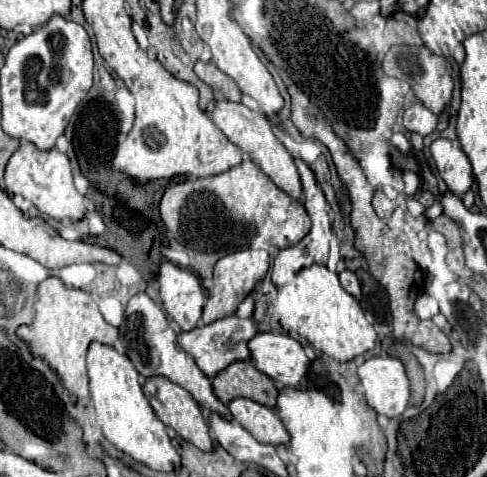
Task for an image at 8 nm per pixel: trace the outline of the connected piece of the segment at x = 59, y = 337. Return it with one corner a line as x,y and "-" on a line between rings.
50,275
38,285
38,301
36,301
36,317
32,325
18,327
18,337
24,339
32,353
48,361
48,365
60,375
64,387
80,397
88,399
88,375
86,375
86,351
88,343
100,341
106,345
114,345
118,337
118,329
108,325
92,299
90,293
82,289
66,287
58,277

